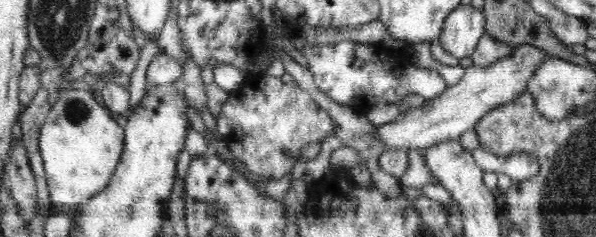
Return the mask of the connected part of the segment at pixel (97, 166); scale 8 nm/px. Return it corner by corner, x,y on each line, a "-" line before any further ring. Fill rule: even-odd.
92,90
62,91
42,124
38,142
52,210
57,204
79,205
104,190
120,162
124,141
124,127

